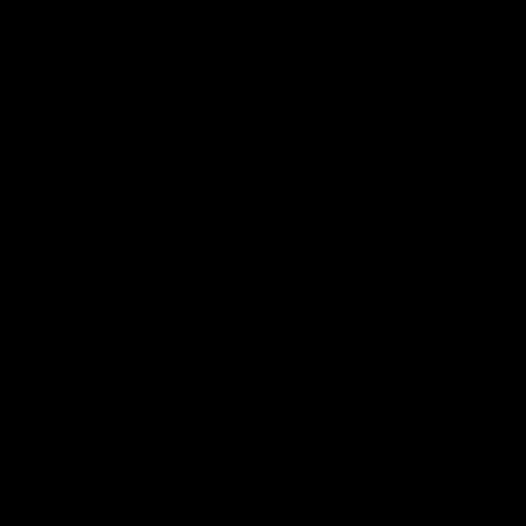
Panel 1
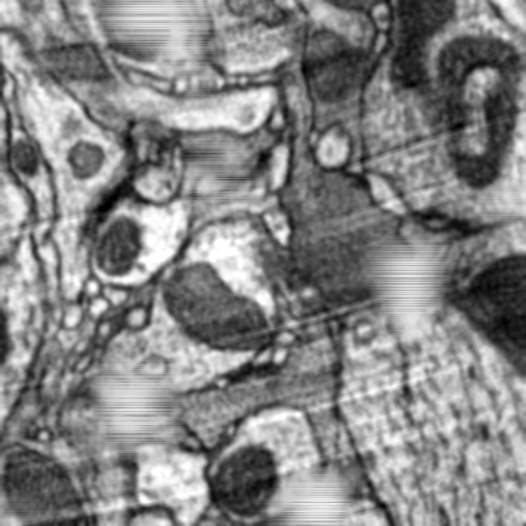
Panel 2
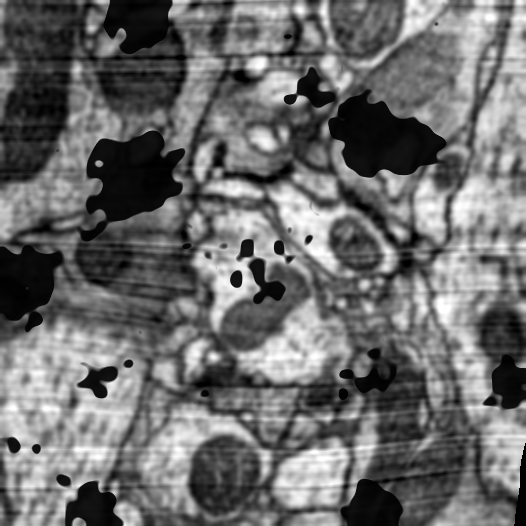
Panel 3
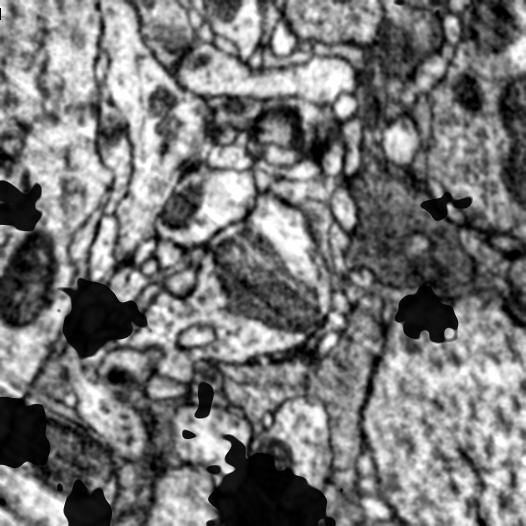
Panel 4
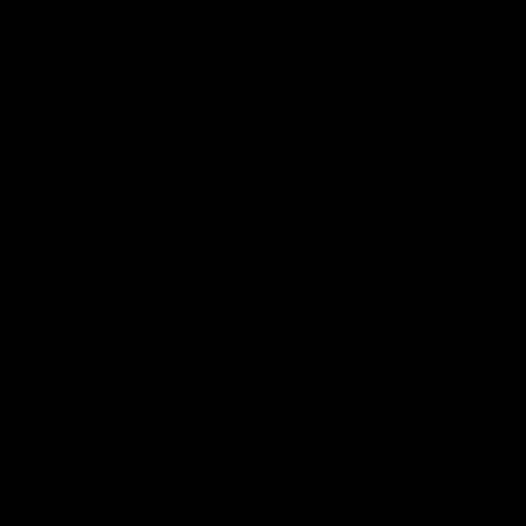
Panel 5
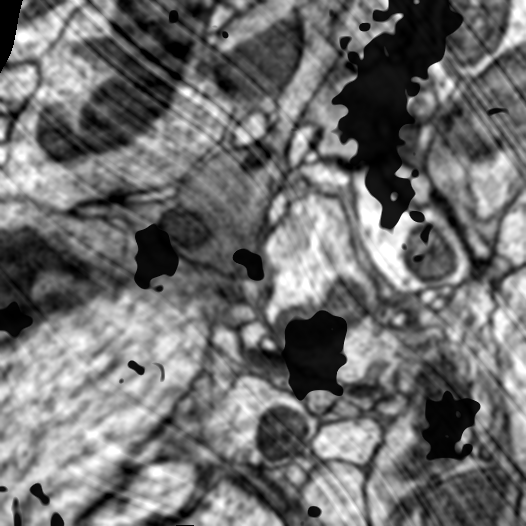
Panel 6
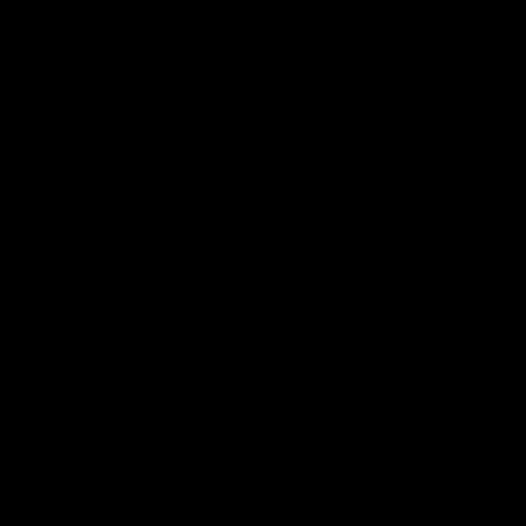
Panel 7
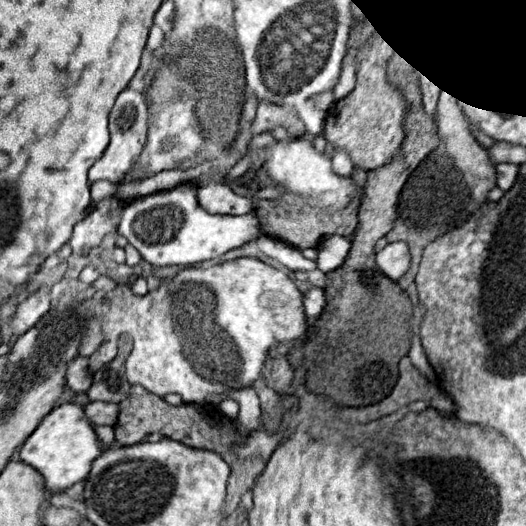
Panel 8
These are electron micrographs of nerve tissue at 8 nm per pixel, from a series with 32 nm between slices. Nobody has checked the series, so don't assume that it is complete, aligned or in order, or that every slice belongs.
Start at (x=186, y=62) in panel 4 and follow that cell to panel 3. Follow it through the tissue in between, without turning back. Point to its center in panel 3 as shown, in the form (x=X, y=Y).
(x=281, y=88)

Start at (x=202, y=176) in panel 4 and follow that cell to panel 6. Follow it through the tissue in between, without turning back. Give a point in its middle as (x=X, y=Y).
(x=419, y=248)

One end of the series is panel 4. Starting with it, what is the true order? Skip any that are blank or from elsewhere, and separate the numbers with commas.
4, 2, 8, 6, 3

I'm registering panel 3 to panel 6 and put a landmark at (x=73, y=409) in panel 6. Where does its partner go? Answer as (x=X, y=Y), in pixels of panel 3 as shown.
(x=67, y=441)

